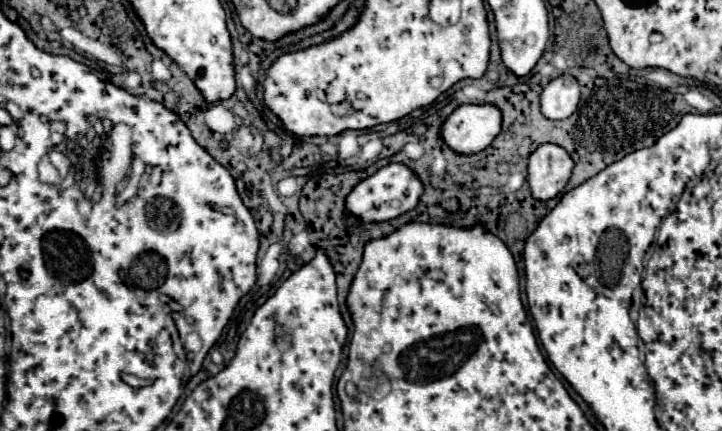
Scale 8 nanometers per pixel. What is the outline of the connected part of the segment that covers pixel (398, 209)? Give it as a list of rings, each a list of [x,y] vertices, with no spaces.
[[[390,163],[382,169],[378,169],[368,179],[360,181],[356,185],[356,189],[352,189],[352,193],[348,195],[348,201],[346,201],[346,209],[348,209],[348,213],[356,213],[358,217],[362,217],[364,221],[390,221],[390,219],[414,209],[422,191],[424,191],[424,185],[410,167],[406,167],[404,163]]]

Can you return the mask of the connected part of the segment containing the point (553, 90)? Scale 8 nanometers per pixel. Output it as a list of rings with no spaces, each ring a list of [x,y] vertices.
[[[560,75],[552,79],[542,95],[540,95],[540,105],[542,105],[542,115],[558,121],[570,117],[580,103],[580,85],[572,75]]]

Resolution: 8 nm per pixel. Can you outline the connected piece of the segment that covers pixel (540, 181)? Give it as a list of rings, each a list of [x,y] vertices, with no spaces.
[[[554,143],[540,145],[528,157],[528,185],[534,199],[548,201],[562,193],[570,175],[574,161],[568,151]]]

